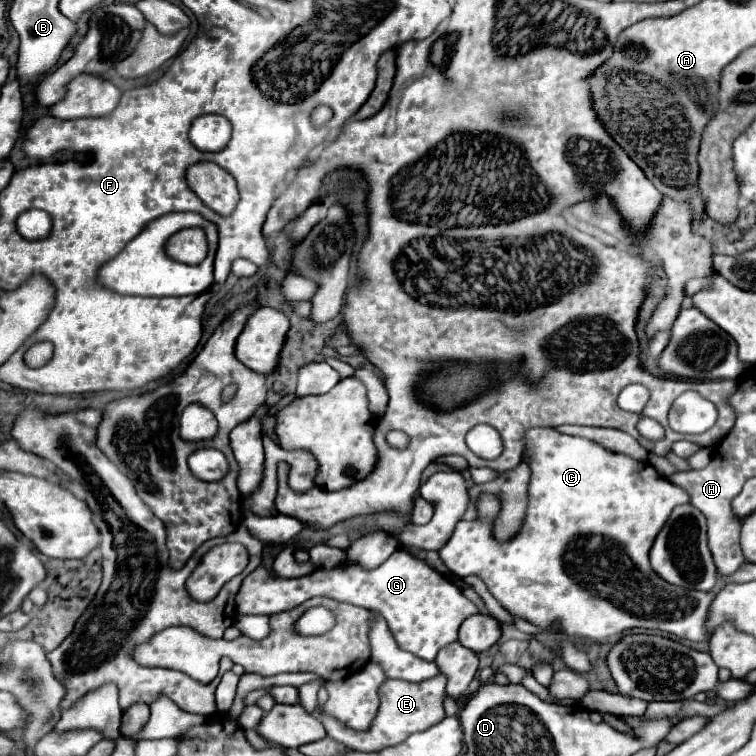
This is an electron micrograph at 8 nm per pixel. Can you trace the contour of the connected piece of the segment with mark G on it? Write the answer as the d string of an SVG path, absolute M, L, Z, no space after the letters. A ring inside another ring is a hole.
M405 548L395 550L381 566L373 570L367 570L361 564L345 562L331 570L313 570L301 578L281 578L259 566L245 576L235 602L239 614L271 616L275 612L291 610L313 596L327 596L366 609L381 610L391 633L398 636L399 646L423 660L435 660L441 648L457 640L461 622L473 614L479 614L479 608L467 596L463 596L453 582L435 572L423 560L411 556Z

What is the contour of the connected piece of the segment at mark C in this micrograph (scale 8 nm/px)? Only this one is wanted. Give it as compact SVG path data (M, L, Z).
M531 428L527 432L527 450L531 456L529 468L531 468L531 482L529 482L529 506L527 506L527 516L523 522L523 528L519 530L519 534L509 540L509 542L495 542L493 534L491 534L491 522L499 512L499 500L491 494L485 494L477 500L477 508L479 508L479 518L473 522L465 522L461 520L453 532L453 536L449 538L449 542L439 550L441 560L445 562L445 566L449 568L449 572L453 572L459 578L465 578L469 574L481 576L483 582L487 584L489 592L517 618L523 618L543 630L549 628L559 628L561 634L565 636L583 636L583 638L591 638L595 642L605 642L609 636L621 634L629 628L649 628L649 630L663 630L669 634L675 634L679 638L685 638L689 642L709 642L711 638L711 630L707 630L707 618L709 618L709 606L715 598L713 592L699 592L699 590L685 590L685 588L677 588L665 580L661 580L649 566L649 548L653 546L655 536L659 534L659 530L663 528L663 524L667 522L671 510L677 504L687 504L689 502L689 494L683 492L683 488L679 488L677 484L673 484L669 478L665 478L663 474L659 474L649 462L639 462L631 456L625 454L615 454L607 448L603 448L597 442L591 442L587 438L579 438L579 436L567 436L567 434L559 434L553 428Z

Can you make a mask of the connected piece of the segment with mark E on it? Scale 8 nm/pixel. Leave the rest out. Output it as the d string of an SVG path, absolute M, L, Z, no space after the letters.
M437 674L435 678L423 680L423 682L405 682L405 680L387 680L381 686L381 710L377 714L377 718L373 720L373 724L369 726L369 730L365 732L355 732L355 730L347 730L347 726L343 722L339 722L337 718L331 718L327 714L319 714L321 722L327 730L327 736L341 742L345 748L349 750L361 750L361 752L377 752L389 746L395 746L403 740L407 740L413 732L423 732L429 726L441 722L445 718L445 710L443 710L443 700L445 700L445 684L447 684L447 676L445 674Z

